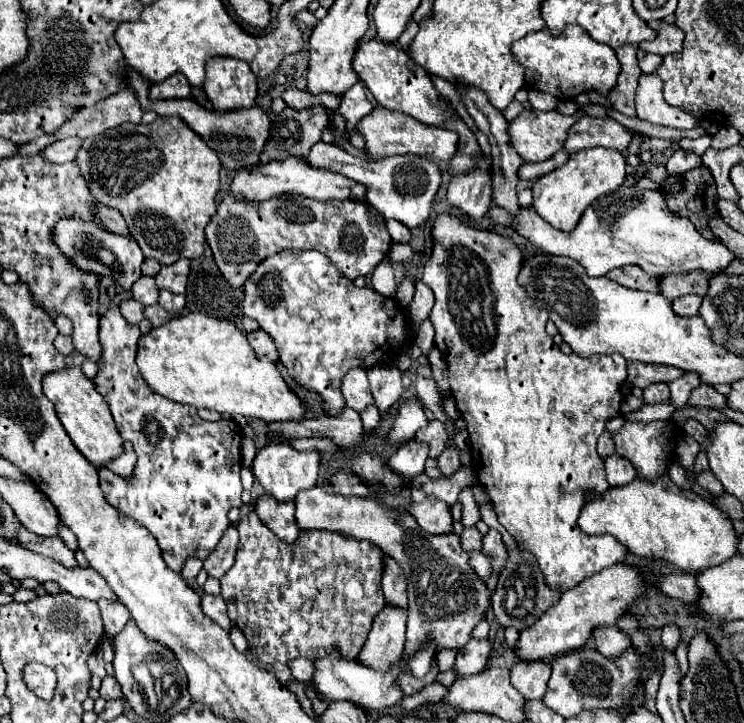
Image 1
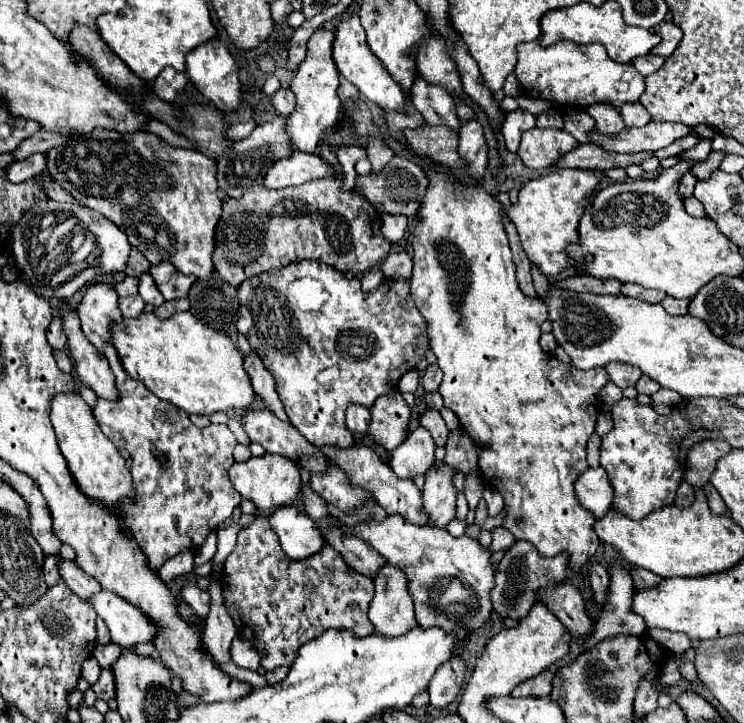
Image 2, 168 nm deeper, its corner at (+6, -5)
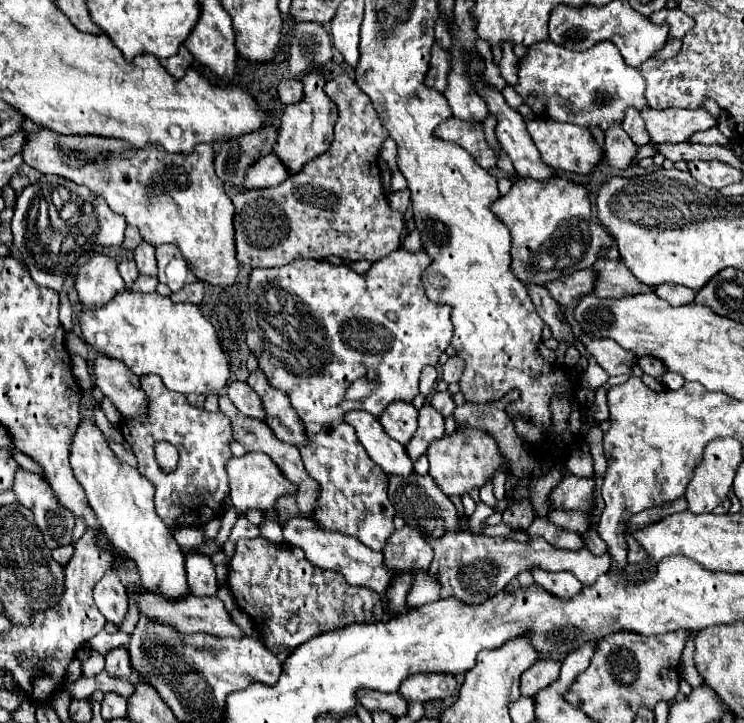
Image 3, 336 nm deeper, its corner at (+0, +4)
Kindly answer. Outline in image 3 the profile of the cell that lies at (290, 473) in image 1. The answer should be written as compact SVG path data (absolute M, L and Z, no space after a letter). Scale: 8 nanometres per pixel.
M248 452L240 458L230 458L226 470L230 480L230 502L240 514L246 514L248 510L270 510L280 496L296 492L296 484L286 480L280 468L262 452Z

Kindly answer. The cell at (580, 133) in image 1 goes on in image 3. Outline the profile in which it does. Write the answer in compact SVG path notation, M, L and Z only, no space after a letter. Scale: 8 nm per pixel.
M704 108L696 110L646 110L646 130L652 136L652 142L678 144L686 142L692 134L700 130L710 130L718 120Z

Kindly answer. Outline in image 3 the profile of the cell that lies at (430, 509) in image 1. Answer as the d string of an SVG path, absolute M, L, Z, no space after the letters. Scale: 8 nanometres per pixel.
M458 428L456 432L434 440L428 448L428 460L430 476L446 496L460 496L470 492L472 488L482 488L502 466L506 466L506 460L500 454L492 434L480 432L478 428Z

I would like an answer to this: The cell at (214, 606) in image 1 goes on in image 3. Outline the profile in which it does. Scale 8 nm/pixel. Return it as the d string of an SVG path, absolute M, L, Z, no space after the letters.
M186 552L188 586L194 596L212 596L218 592L214 564L210 556L198 552Z

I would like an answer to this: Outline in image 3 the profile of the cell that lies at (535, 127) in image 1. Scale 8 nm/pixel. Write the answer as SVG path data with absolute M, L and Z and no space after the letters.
M530 120L526 124L528 134L532 136L536 148L540 150L542 162L550 164L552 168L560 168L572 174L580 174L586 176L594 170L594 166L604 158L602 148L594 142L592 134L588 132L588 128L576 126L576 124L562 124L562 122L552 122L552 120Z

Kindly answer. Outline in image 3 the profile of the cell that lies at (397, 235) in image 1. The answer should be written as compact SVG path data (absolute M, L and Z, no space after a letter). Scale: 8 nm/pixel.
M406 188L406 190L400 190L400 192L392 192L390 204L392 204L394 210L406 212L406 208L408 208L408 204L410 204L410 192L408 192L408 188Z

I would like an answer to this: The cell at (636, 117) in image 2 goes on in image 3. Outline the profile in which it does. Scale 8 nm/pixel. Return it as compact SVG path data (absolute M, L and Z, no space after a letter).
M628 108L626 118L622 122L622 128L624 128L624 132L628 132L628 136L632 138L632 142L636 146L644 146L644 144L650 142L650 136L648 136L648 132L644 128L644 120L642 120L642 116L640 116L640 112L636 108Z

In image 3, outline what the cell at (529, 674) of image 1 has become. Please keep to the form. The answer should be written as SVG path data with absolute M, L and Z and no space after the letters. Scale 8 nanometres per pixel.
M538 658L536 664L532 664L522 674L520 692L522 692L522 696L534 698L536 692L540 692L542 688L546 688L552 682L556 682L558 676L560 676L560 662L550 660L550 658Z

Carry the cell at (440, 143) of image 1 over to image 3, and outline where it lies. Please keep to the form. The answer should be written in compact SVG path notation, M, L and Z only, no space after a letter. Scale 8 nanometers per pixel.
M452 116L436 128L436 136L468 150L484 170L490 170L496 166L496 150L488 146L482 124L472 124L466 120L462 122L460 118Z

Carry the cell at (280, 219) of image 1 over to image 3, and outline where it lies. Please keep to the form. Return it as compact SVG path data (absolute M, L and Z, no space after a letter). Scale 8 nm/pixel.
M338 74L324 84L326 96L338 108L338 122L334 126L334 142L328 152L314 158L294 176L288 176L278 186L264 190L246 190L232 198L236 206L236 252L238 262L248 264L252 268L274 268L290 264L298 258L324 260L330 256L338 256L346 262L354 260L370 260L376 262L390 252L400 248L400 234L404 228L404 214L390 208L388 198L382 188L382 176L378 168L378 152L382 142L388 138L388 130L382 126L372 102L368 96L356 86L356 82L348 74Z

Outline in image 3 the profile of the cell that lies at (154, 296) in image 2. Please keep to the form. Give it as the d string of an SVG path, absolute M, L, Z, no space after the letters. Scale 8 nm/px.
M140 240L140 248L136 248L132 254L134 254L138 270L142 274L156 276L156 258L154 258L154 246L152 244L148 244L146 240Z

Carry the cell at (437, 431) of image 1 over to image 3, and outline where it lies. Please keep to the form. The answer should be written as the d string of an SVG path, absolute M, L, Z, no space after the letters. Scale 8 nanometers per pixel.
M446 390L446 392L436 392L436 394L432 396L430 404L432 404L440 414L444 414L444 416L450 416L450 414L454 412L454 408L456 408L454 396L452 396L448 390Z

